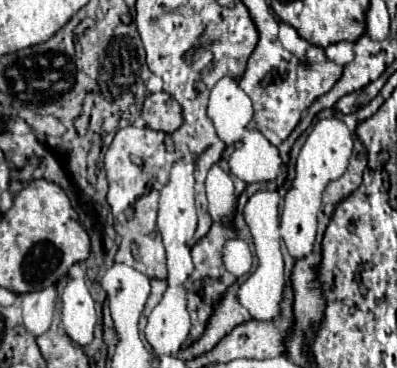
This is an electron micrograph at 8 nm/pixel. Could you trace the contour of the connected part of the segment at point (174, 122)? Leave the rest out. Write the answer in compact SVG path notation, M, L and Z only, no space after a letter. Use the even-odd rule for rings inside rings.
M166 92L150 94L146 98L144 108L142 108L142 118L146 120L148 128L160 130L166 134L176 132L184 122L180 104Z

